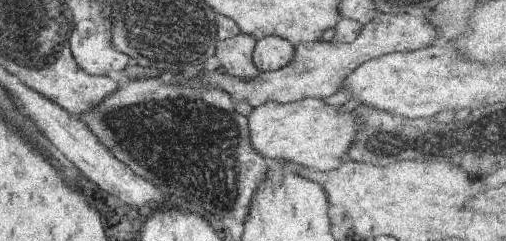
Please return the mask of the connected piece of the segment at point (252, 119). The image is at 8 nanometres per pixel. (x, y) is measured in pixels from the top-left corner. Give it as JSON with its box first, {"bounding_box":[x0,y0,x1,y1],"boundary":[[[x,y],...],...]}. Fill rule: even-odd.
{"bounding_box":[246,99,363,172],"boundary":[[[323,99],[265,103],[254,108],[246,117],[249,120],[252,147],[261,156],[323,172],[337,170],[349,159],[349,148],[363,128],[363,122],[353,112],[346,112],[342,106],[327,104]]]}

